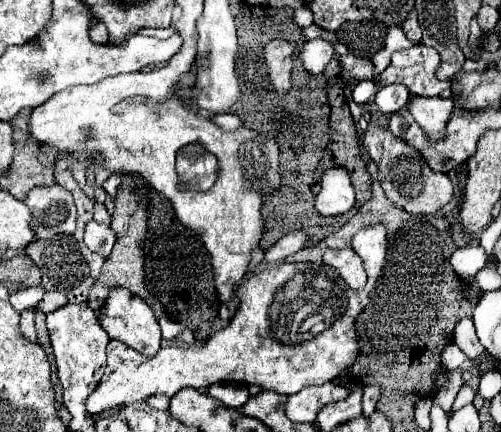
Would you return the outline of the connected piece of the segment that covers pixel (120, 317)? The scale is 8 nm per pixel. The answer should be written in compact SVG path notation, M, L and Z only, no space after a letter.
M110 288L106 302L102 304L100 312L98 312L98 322L102 324L102 328L108 332L110 338L116 338L128 346L132 346L134 350L154 356L160 350L160 326L158 320L152 312L152 308L138 298L136 294L132 294L126 288Z

